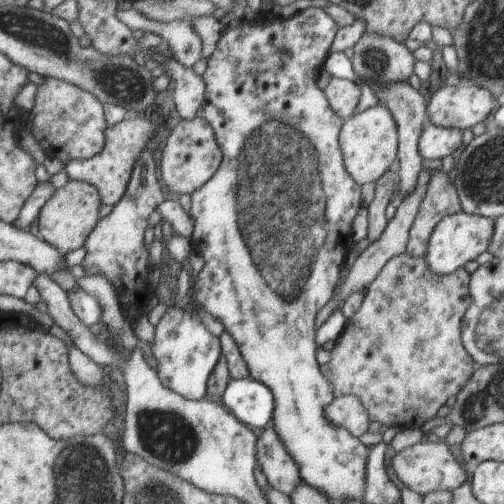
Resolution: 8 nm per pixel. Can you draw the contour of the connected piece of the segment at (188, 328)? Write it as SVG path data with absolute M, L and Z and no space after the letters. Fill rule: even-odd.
M184 306L167 309L161 323L155 326L155 329L157 333L150 344L150 352L154 360L158 360L156 372L160 382L182 398L203 399L207 394L210 376L223 357L218 336L214 336L204 326L197 312Z

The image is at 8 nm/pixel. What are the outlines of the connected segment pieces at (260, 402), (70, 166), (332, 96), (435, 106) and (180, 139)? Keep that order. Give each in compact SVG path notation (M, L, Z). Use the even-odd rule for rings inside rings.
M252 377L228 382L220 396L222 405L240 422L253 428L266 428L272 423L272 391Z
M150 114L144 117L129 115L122 120L122 122L114 126L106 127L106 132L104 132L104 150L102 150L100 154L96 154L94 158L89 160L72 160L72 162L66 164L63 170L68 174L70 181L78 180L92 183L92 186L95 186L96 190L100 191L100 198L103 199L104 204L110 204L110 206L118 205L119 202L123 200L124 190L127 190L131 182L136 161L139 160L140 154L144 154L148 140L154 136L154 128L157 129L158 127L158 123L156 122L156 124L154 124L154 118L150 116Z
M338 77L331 78L325 88L325 93L336 114L345 121L356 112L356 106L362 95L357 83Z
M470 84L441 86L427 104L428 122L458 130L472 129L498 107L496 95L489 88Z
M198 116L183 119L171 130L162 156L162 175L171 195L191 195L204 186L223 162L223 152L218 146L212 126Z

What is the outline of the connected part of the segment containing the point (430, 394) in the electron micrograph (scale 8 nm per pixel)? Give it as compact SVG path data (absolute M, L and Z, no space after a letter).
M404 252L393 256L386 266L382 268L380 274L376 276L374 282L366 289L366 300L363 301L362 308L349 321L346 322L341 335L335 340L334 348L330 351L330 361L320 365L323 375L331 382L334 388L335 396L356 394L358 398L363 400L363 404L368 409L368 414L372 414L372 422L382 422L388 427L401 426L402 428L420 427L420 422L434 422L434 416L438 412L440 404L446 404L446 400L450 396L456 396L466 386L468 380L472 378L474 373L474 364L472 357L468 354L465 346L462 346L463 332L460 332L460 320L464 310L470 306L470 294L468 294L468 280L470 274L462 267L455 270L452 274L446 276L438 276L432 274L432 270L428 268L424 258L417 259Z

